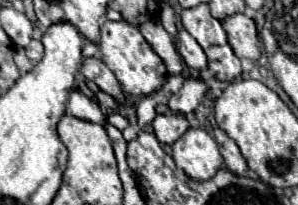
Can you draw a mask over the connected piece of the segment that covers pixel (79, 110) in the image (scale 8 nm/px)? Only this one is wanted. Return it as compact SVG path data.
M71 91L69 93L69 103L67 103L67 115L73 115L73 117L79 117L79 119L85 119L85 121L91 121L91 123L99 123L99 125L105 125L105 111L97 105L97 101L85 97L83 93L79 91Z

